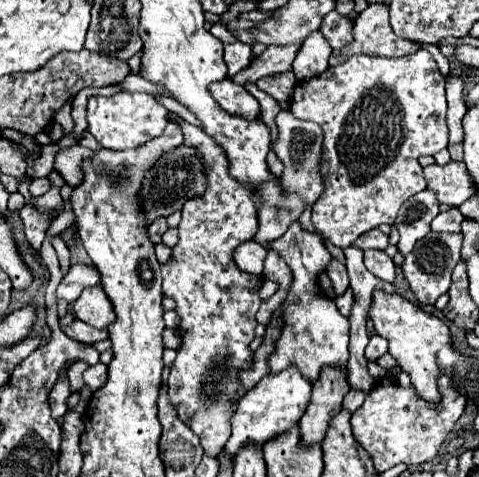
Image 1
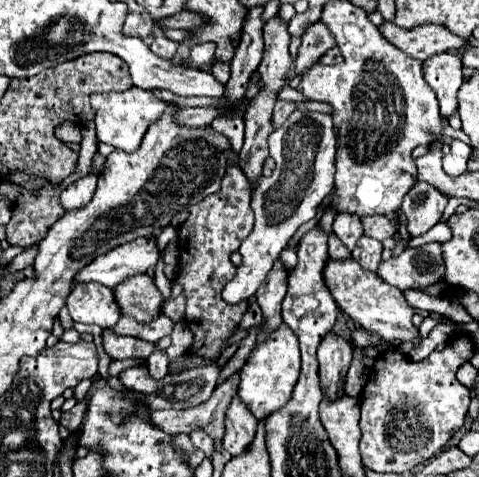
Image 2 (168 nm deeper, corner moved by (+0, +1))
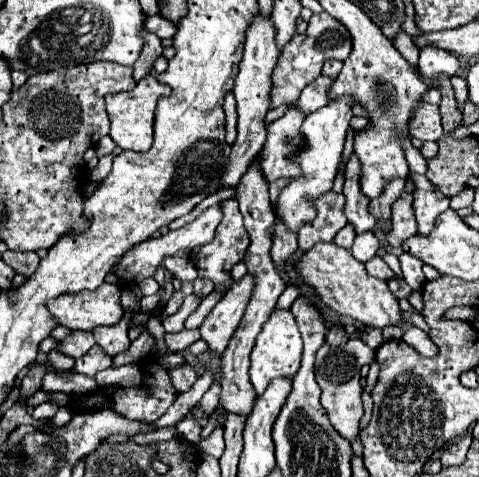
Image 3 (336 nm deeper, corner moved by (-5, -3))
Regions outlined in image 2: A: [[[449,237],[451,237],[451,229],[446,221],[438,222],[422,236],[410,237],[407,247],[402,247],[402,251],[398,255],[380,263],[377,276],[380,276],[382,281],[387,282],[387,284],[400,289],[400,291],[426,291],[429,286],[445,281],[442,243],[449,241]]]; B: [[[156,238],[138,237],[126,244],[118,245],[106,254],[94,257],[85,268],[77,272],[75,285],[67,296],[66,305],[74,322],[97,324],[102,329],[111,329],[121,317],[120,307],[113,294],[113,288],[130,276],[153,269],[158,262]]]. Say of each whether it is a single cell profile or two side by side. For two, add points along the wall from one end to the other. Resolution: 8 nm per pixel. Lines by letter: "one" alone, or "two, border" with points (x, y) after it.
A: two, border (441, 243), (439, 241), (430, 241), (419, 246), (407, 247)
B: two, border (75, 283), (79, 281), (93, 281), (102, 283), (112, 289)

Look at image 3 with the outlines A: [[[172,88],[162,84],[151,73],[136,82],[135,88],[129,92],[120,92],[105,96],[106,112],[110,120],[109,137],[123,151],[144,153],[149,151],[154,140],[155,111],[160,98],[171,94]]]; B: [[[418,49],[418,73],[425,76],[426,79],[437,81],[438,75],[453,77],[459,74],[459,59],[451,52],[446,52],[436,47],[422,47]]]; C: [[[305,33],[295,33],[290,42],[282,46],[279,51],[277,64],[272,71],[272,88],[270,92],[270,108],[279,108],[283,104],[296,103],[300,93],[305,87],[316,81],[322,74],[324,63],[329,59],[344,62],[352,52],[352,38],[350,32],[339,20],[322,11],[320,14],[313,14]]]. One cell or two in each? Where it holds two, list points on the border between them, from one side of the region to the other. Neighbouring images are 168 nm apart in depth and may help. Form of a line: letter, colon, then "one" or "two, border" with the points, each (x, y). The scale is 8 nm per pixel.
A: one
B: one
C: one

